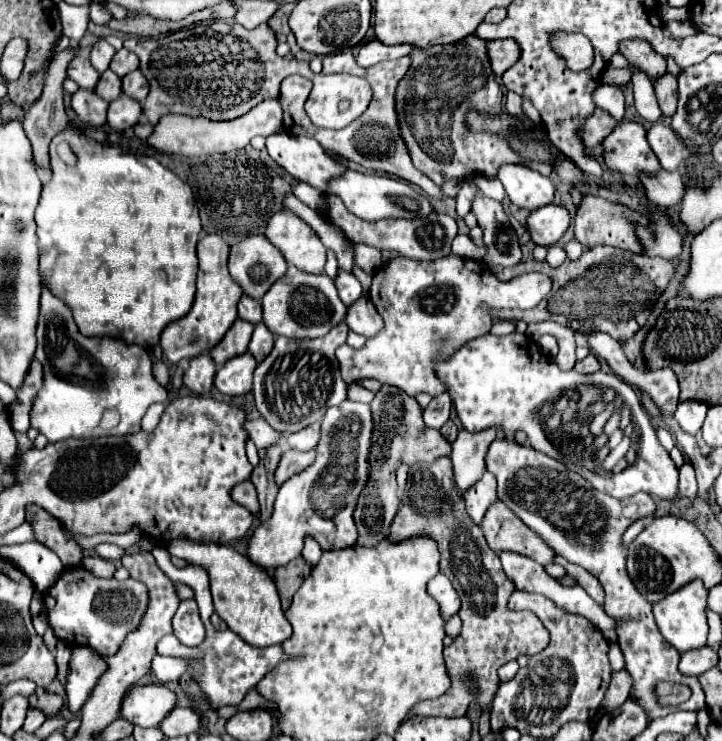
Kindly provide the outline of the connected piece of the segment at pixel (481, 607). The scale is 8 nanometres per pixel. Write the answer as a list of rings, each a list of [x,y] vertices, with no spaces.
[[[438,459],[432,465],[420,465],[408,471],[406,491],[402,495],[400,509],[390,527],[390,543],[400,543],[412,537],[430,537],[438,543],[440,551],[440,573],[444,573],[462,599],[460,619],[462,631],[450,647],[444,647],[444,661],[452,677],[452,687],[438,699],[422,701],[412,707],[406,719],[424,715],[424,711],[436,711],[432,715],[442,717],[464,717],[474,695],[464,687],[464,673],[474,673],[480,697],[478,705],[490,705],[494,691],[498,689],[498,667],[514,661],[518,655],[536,655],[548,645],[548,631],[536,619],[534,613],[516,613],[508,609],[508,597],[516,589],[506,577],[500,565],[500,557],[488,547],[482,529],[470,519],[464,509],[464,499],[454,485],[454,471],[450,459]]]

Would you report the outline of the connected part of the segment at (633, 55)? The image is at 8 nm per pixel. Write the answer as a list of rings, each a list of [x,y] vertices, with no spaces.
[[[630,39],[630,41],[620,41],[618,51],[626,55],[630,63],[636,63],[636,67],[642,67],[650,75],[650,79],[656,79],[658,75],[666,73],[666,59],[656,53],[648,41],[644,39]]]

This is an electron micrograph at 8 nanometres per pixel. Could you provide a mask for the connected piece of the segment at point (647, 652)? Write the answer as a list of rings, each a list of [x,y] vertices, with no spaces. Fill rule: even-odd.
[[[506,437],[492,441],[486,455],[486,467],[498,479],[500,501],[504,501],[524,525],[538,533],[560,557],[596,575],[606,591],[606,607],[610,615],[630,615],[630,619],[634,619],[634,623],[622,623],[622,627],[618,627],[618,641],[626,657],[626,669],[634,679],[630,695],[638,697],[638,703],[644,707],[650,719],[666,717],[676,711],[702,709],[706,703],[698,677],[686,677],[678,671],[680,653],[660,635],[654,623],[652,603],[638,593],[626,571],[626,547],[622,545],[622,535],[636,519],[654,515],[656,505],[652,497],[646,493],[636,493],[618,501],[596,491],[584,477],[566,469],[564,463],[532,449],[530,445],[520,445]],[[658,681],[688,685],[692,689],[692,699],[678,707],[660,705],[654,695]]]

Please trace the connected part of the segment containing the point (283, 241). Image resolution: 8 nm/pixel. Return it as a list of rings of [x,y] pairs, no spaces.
[[[288,209],[276,213],[266,227],[266,237],[276,245],[284,259],[306,273],[322,273],[326,265],[326,247],[320,237],[298,215]]]

